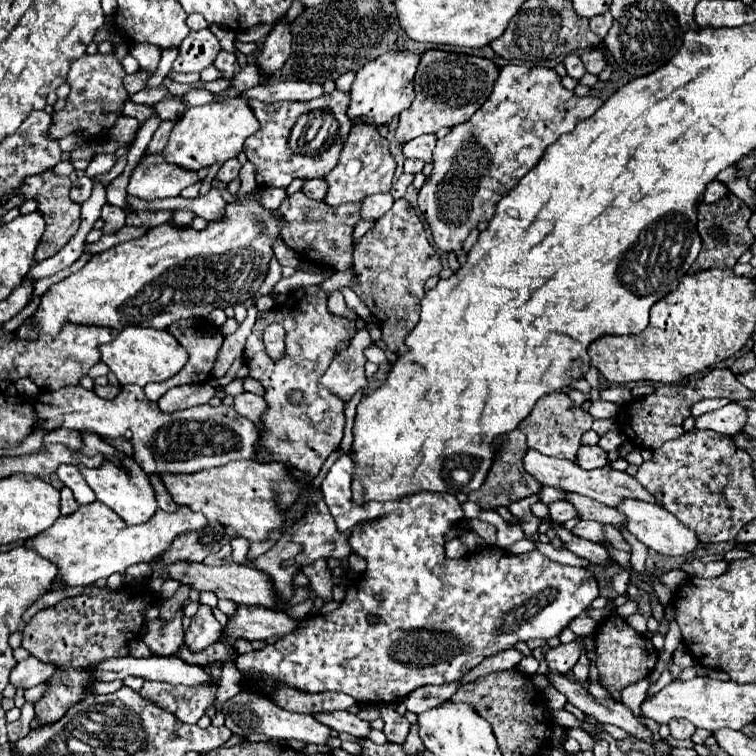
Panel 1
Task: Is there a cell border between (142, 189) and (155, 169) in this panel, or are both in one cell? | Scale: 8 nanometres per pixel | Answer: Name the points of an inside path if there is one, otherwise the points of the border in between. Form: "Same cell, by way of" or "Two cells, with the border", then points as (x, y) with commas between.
Same cell, by way of (152, 180)

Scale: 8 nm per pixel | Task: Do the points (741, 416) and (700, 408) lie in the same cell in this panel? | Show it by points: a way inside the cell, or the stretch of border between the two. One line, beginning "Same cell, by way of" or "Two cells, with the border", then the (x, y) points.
Two cells, with the border (696, 419), (699, 416), (704, 416), (709, 412), (714, 412), (715, 410), (718, 410), (719, 408), (726, 406), (727, 404), (729, 404), (729, 401)

